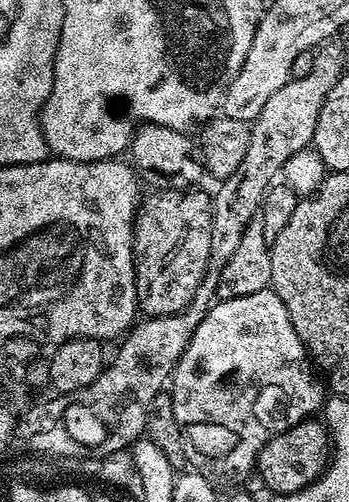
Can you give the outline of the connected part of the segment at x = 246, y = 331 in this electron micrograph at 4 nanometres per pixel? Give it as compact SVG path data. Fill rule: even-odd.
M273 290L248 294L244 298L218 300L217 303L211 307L210 311L206 313L205 318L200 322L200 326L196 326L196 330L192 334L192 338L184 350L184 354L178 359L178 363L175 364L172 373L172 385L174 384L174 388L171 387L169 393L172 398L172 406L176 410L176 422L182 424L182 437L186 443L187 461L189 461L191 465L204 470L205 475L213 478L215 481L237 480L238 482L249 476L249 474L255 471L260 450L276 435L276 433L288 430L292 425L298 424L301 420L311 419L311 417L317 413L314 411L316 411L317 408L319 411L319 409L323 407L323 385L321 383L318 385L317 382L314 381L314 376L316 377L316 372L312 367L312 361L305 346L300 342L300 338L296 334L292 322L288 318L288 310L284 310L284 302L280 302L280 298Z

